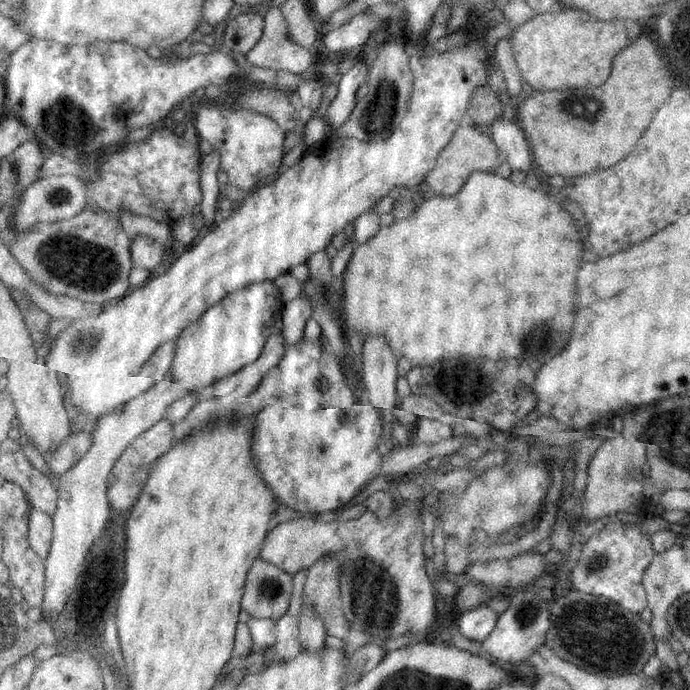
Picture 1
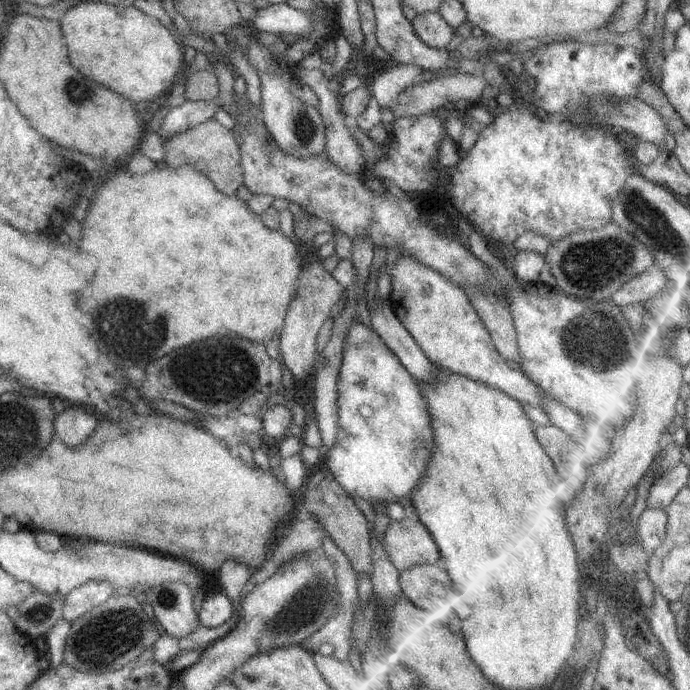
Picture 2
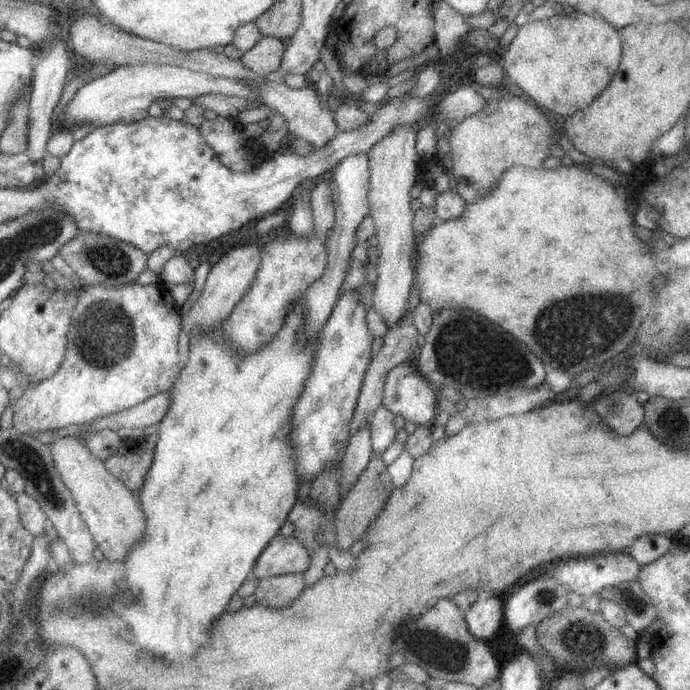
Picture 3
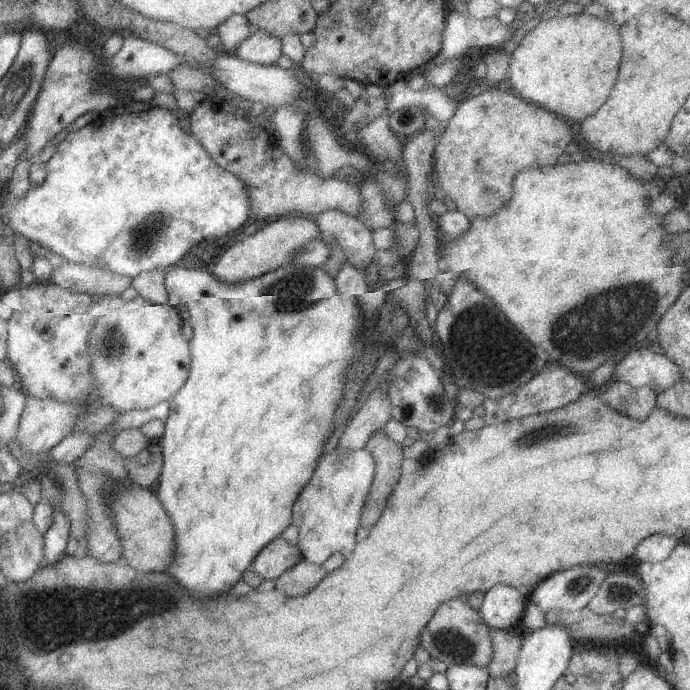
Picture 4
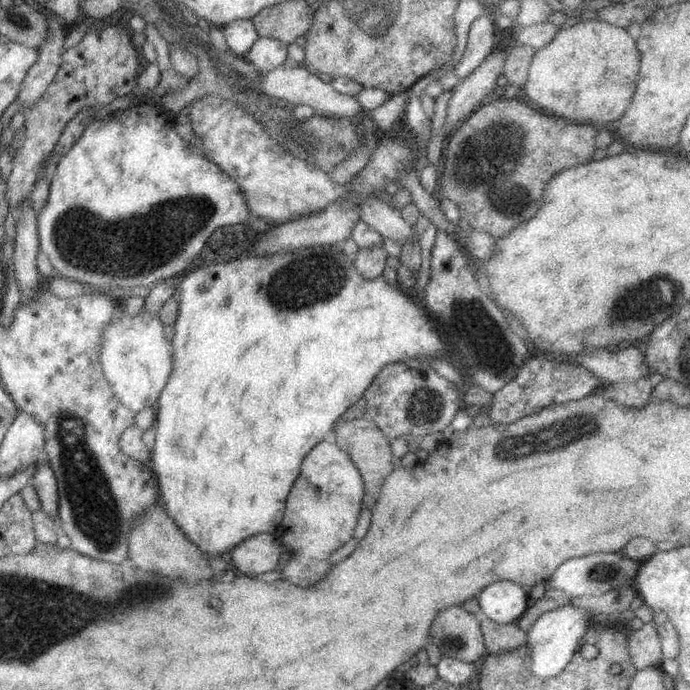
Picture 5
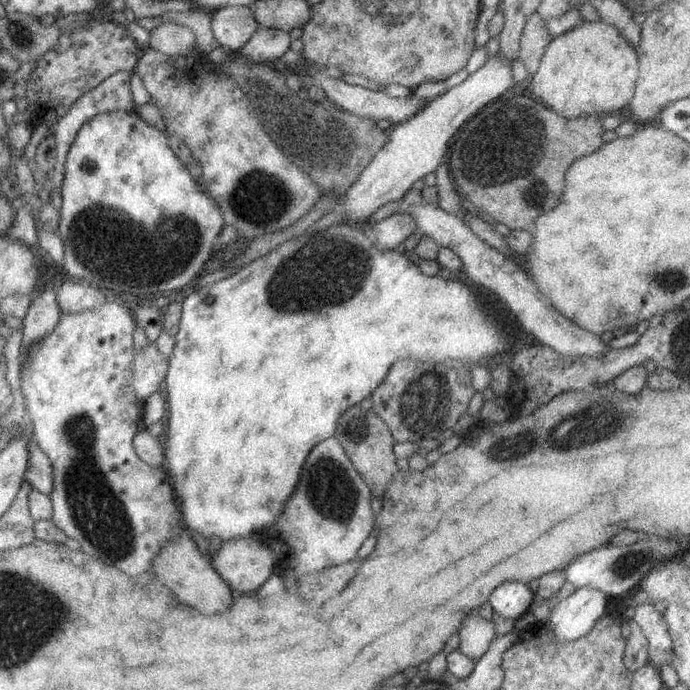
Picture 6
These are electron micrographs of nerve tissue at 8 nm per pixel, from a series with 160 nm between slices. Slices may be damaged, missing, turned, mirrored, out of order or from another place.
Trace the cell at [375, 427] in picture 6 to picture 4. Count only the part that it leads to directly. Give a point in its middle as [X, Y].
[388, 457]

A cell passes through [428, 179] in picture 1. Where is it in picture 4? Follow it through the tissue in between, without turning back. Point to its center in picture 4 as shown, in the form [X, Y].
[490, 137]

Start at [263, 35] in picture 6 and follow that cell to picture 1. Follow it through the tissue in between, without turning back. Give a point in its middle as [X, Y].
[244, 30]

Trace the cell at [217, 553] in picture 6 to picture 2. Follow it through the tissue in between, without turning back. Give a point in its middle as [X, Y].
[407, 543]

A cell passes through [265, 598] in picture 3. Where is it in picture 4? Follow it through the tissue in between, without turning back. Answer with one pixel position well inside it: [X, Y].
[303, 578]

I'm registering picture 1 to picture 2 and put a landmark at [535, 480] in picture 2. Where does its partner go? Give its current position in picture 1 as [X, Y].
[171, 483]

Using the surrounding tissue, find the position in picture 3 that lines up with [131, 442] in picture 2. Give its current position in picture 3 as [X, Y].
[562, 444]

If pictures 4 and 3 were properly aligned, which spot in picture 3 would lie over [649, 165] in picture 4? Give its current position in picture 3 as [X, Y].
[654, 167]

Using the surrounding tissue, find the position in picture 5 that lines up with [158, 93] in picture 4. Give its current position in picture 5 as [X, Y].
[168, 92]

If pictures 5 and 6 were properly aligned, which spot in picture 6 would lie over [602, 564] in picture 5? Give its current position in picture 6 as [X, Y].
[594, 562]

